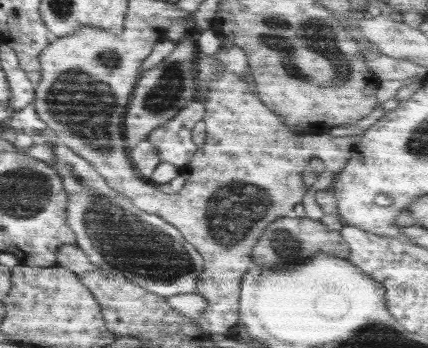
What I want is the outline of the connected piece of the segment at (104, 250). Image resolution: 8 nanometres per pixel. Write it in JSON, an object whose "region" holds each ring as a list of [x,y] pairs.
{"region":[[[34,133],[34,140],[35,143],[48,143],[48,147],[54,151],[51,167],[67,194],[66,225],[72,229],[75,245],[88,255],[88,259],[110,275],[123,276],[164,298],[196,293],[196,282],[204,270],[204,261],[196,249],[184,241],[180,231],[160,216],[150,215],[135,207],[129,198],[109,187],[96,169],[90,167],[90,163],[78,157],[56,137],[48,135],[51,134]]]}

